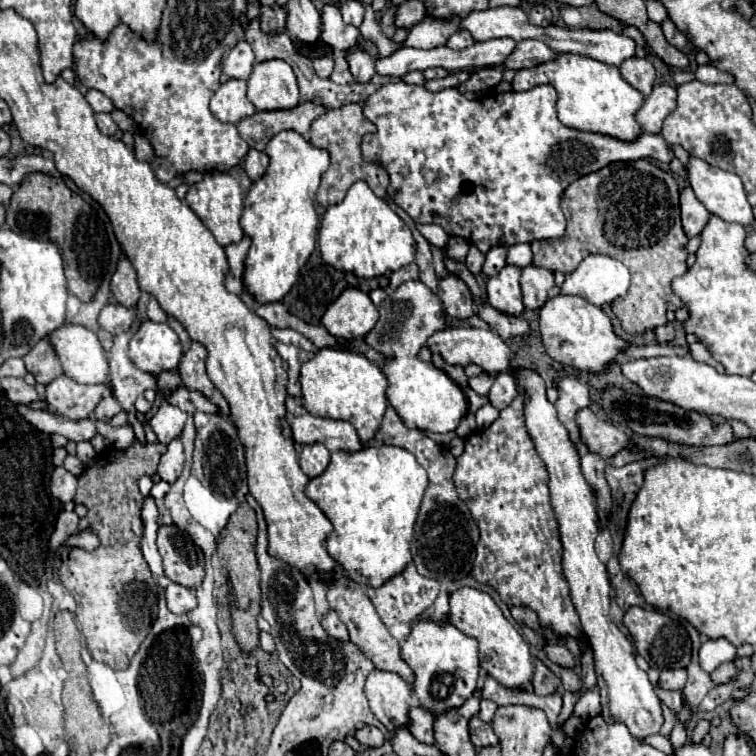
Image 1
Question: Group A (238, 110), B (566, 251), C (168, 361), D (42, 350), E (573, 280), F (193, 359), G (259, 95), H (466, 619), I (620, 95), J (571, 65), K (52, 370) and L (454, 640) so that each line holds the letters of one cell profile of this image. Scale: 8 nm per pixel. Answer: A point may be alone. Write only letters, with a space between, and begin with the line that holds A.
A
B
C
D K
E
F
G
H
I J
L

